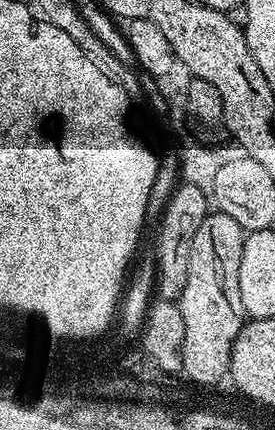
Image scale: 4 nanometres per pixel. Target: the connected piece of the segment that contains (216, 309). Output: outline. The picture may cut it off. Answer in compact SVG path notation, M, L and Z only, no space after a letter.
M209 212L202 227L190 243L190 267L186 271L186 287L179 299L182 323L186 323L186 339L182 339L182 373L195 385L217 384L228 375L228 356L246 314L238 291L238 266L242 263L242 247L246 230L230 215Z

